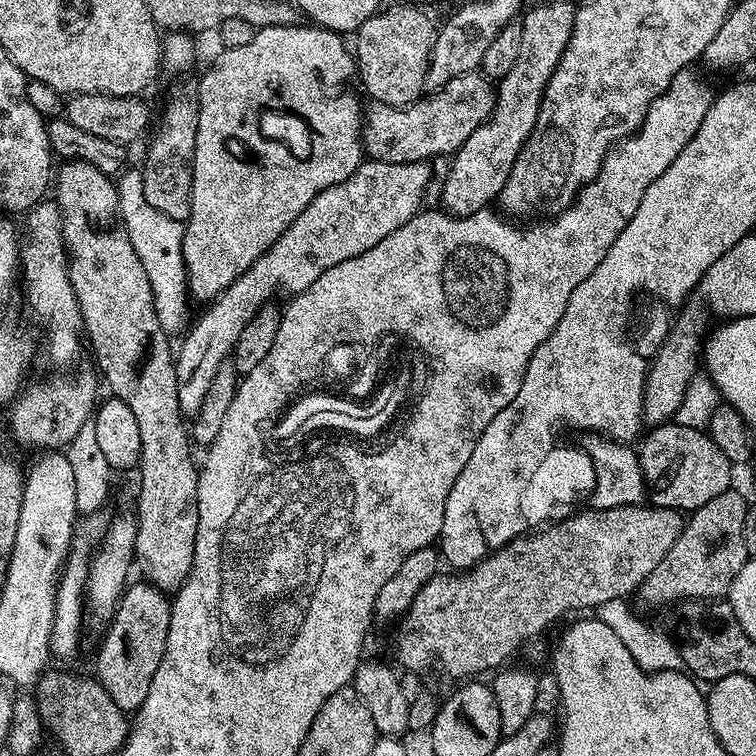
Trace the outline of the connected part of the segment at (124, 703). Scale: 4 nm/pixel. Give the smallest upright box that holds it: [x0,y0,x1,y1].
[95,582,172,713]

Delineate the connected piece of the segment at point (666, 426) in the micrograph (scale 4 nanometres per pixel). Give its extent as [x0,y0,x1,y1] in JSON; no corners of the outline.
[638,422,734,514]

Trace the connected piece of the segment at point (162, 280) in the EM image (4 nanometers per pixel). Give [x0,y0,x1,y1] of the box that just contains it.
[115,167,190,334]

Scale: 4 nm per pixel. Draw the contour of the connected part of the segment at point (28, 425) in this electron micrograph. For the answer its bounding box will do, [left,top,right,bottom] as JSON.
[10,371,98,450]

